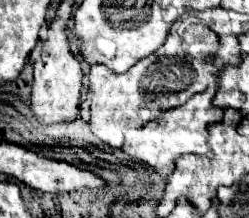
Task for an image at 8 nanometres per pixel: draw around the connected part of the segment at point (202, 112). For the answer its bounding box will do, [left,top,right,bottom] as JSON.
[120,87,224,177]

